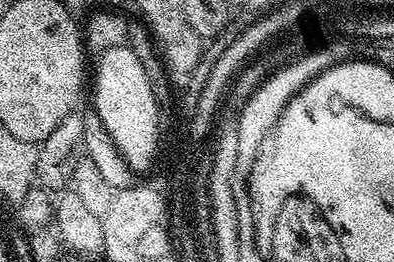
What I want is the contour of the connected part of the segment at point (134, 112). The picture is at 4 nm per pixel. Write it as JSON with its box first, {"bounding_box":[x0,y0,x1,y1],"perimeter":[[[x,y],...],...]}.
{"bounding_box":[95,44,155,169],"perimeter":[[[127,44],[98,53],[97,60],[99,65],[95,68],[95,112],[99,115],[108,138],[123,155],[124,165],[128,169],[144,169],[148,160],[151,160],[151,152],[154,152],[155,107],[148,88],[153,76],[147,73],[142,58]]]}

